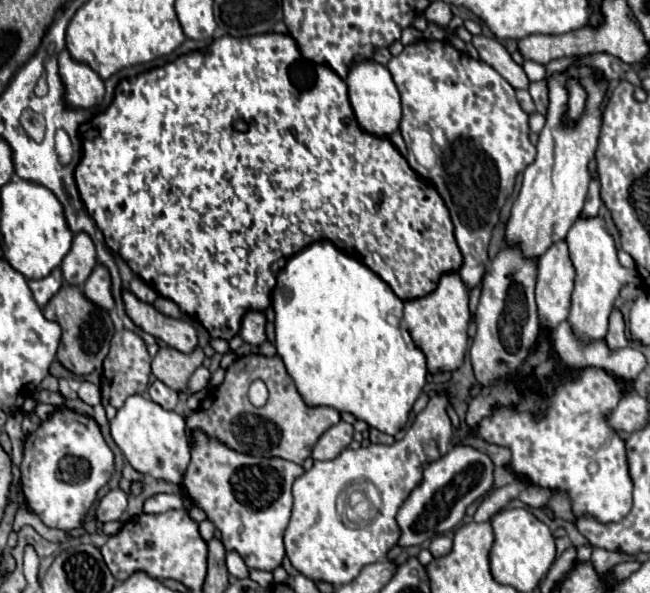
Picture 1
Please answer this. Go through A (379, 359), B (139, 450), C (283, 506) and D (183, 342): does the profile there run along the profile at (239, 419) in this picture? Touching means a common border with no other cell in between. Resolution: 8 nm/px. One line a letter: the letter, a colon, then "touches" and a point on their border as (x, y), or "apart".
A: touches (300, 392)
B: touches (184, 423)
C: touches (243, 452)
D: apart

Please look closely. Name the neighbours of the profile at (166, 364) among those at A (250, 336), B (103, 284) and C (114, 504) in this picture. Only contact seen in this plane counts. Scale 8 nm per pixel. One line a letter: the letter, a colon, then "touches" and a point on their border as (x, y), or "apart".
A: apart
B: apart
C: apart

